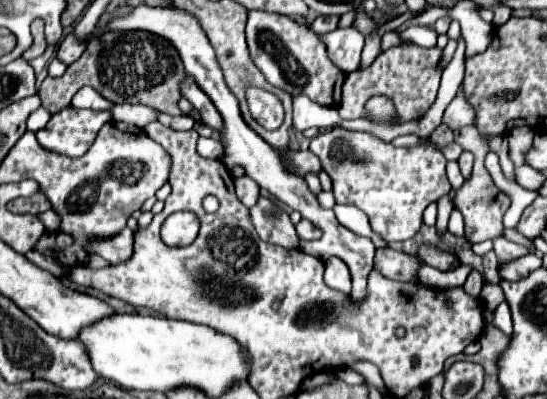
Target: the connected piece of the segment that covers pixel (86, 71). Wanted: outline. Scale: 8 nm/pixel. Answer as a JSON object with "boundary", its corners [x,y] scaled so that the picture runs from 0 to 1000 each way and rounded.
{"boundary":[[[197,75],[183,95],[172,95],[161,105],[157,130],[124,165],[121,185],[110,195],[84,195],[73,216],[73,251],[80,241],[84,266],[102,281],[128,261],[139,226],[150,216],[168,216],[176,231],[183,231],[194,251],[216,261],[216,256],[238,256],[238,261],[267,261],[303,286],[333,286],[325,271],[325,251],[333,246],[329,211],[340,195],[336,160],[322,130],[322,120],[274,80],[238,75],[238,80],[216,80]]]}

